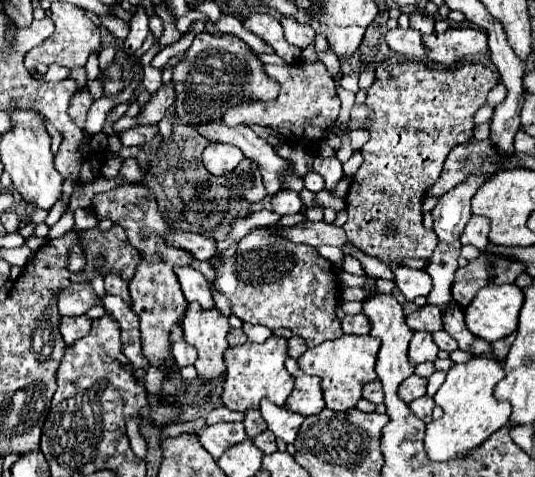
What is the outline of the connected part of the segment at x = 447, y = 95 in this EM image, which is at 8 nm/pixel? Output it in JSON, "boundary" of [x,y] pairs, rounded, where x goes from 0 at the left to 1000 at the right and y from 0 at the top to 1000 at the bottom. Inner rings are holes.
{"boundary":[[[750,115],[708,132],[682,212],[697,233],[693,287],[675,308],[682,338],[649,405],[652,459],[641,480],[664,518],[723,556],[742,556],[761,539],[802,543],[809,535],[817,493],[791,472],[791,409],[821,375],[839,317],[880,296],[884,241],[907,220],[914,187],[929,174],[929,153],[903,132],[869,128],[847,145],[813,145]]]}

